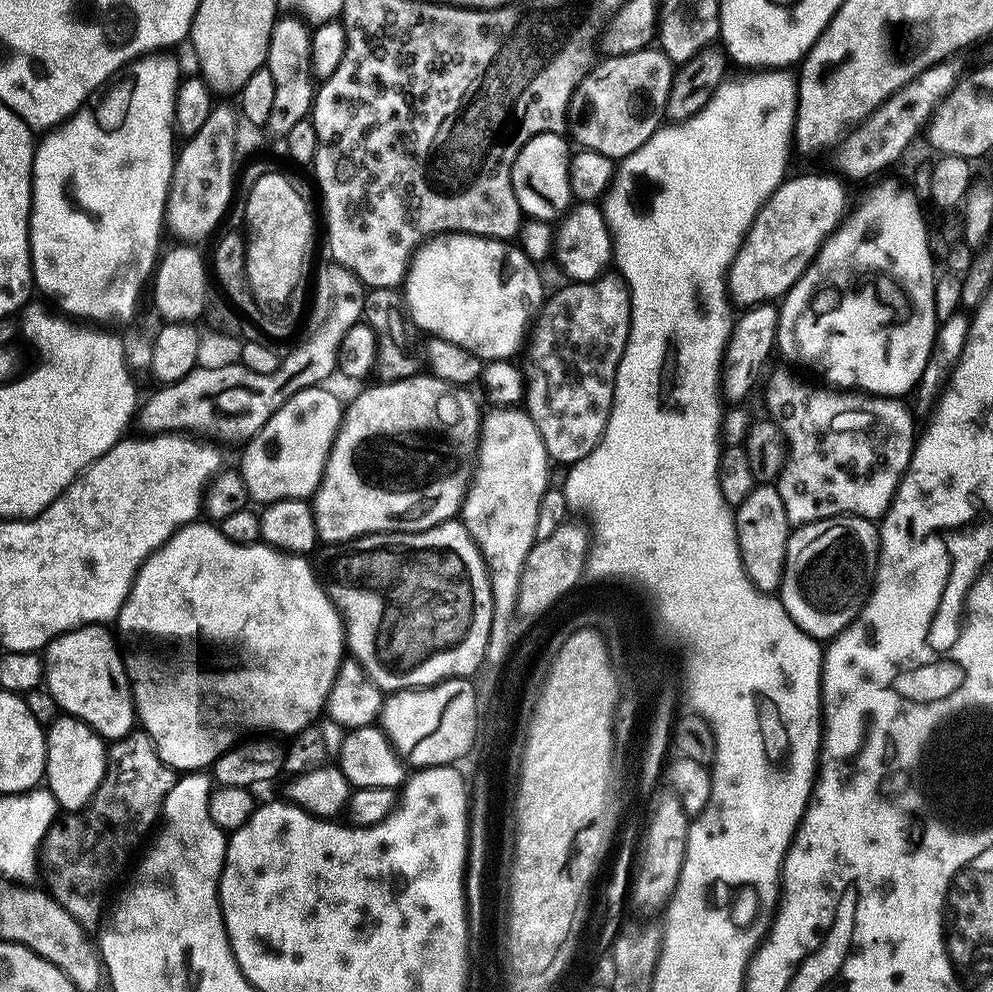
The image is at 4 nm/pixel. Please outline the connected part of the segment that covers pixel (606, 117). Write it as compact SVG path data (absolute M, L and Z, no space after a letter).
M654 46L603 60L593 67L582 85L588 116L579 124L576 138L587 151L621 160L644 145L663 125L675 67L663 49Z

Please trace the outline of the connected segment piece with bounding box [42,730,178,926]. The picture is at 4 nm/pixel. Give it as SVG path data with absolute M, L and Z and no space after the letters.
M133 730L108 748L108 769L92 801L78 812L61 815L52 824L48 837L42 845L42 856L45 861L48 859L48 872L52 875L52 889L50 890L54 899L78 923L85 926L97 923L101 917L102 908L100 912L100 904L96 901L96 895L103 890L112 863L122 859L144 835L145 837L149 835L150 829L157 823L160 807L164 805L166 794L177 778L177 773L158 758L151 738L142 730Z

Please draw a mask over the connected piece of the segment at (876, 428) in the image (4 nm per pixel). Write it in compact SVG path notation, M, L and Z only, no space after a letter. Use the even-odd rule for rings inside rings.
M780 374L773 378L772 381L768 384L768 390L764 396L765 400L768 402L768 413L771 416L771 419L777 424L782 430L785 439L788 441L788 460L784 463L784 469L780 472L780 476L774 482L774 487L778 490L778 494L782 498L782 506L786 506L786 518L788 519L789 525L799 526L802 524L809 524L810 522L818 522L819 520L829 520L832 516L860 516L863 520L870 520L873 522L879 521L881 517L883 517L884 513L888 511L888 508L892 504L892 499L894 498L894 494L898 490L898 486L900 485L900 479L904 477L904 472L908 468L908 463L910 462L910 458L912 457L912 449L914 447L914 432L912 436L912 416L913 413L910 411L908 413L908 408L904 405L904 402L901 402L899 399L893 398L891 396L874 396L871 394L857 394L852 390L824 390L828 392L811 392L810 389L790 380L788 377Z

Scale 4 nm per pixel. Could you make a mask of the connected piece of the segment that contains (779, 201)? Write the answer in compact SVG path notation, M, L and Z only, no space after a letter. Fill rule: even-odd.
M812 172L809 176L785 179L763 204L728 271L728 291L737 305L751 306L783 297L785 292L792 289L794 282L798 282L800 275L812 265L812 260L820 253L824 241L840 227L850 208L848 192L843 184L845 181L837 176L823 176L820 172Z

